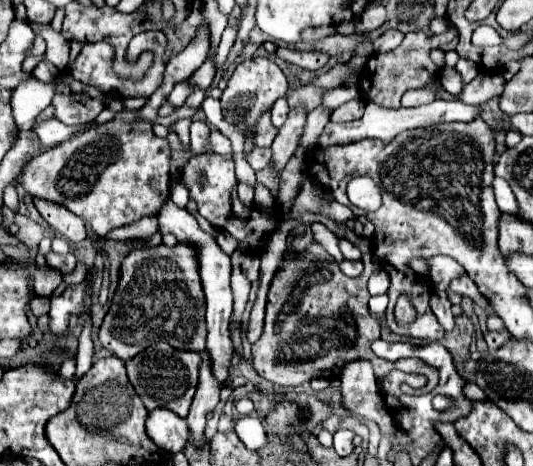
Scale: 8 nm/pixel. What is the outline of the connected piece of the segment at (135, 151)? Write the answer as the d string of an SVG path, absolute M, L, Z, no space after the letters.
M205 22L189 46L167 62L165 80L139 110L123 110L113 120L91 126L85 132L53 146L35 156L23 170L23 188L43 200L55 202L83 218L97 236L107 236L111 230L133 224L143 216L157 214L169 196L169 144L153 134L153 122L159 116L159 106L167 102L173 86L189 78L207 58L211 30Z

